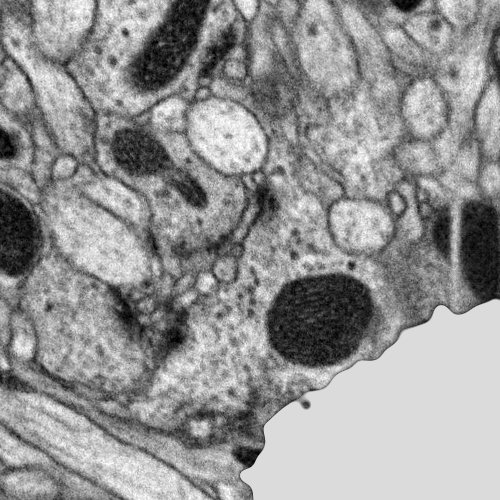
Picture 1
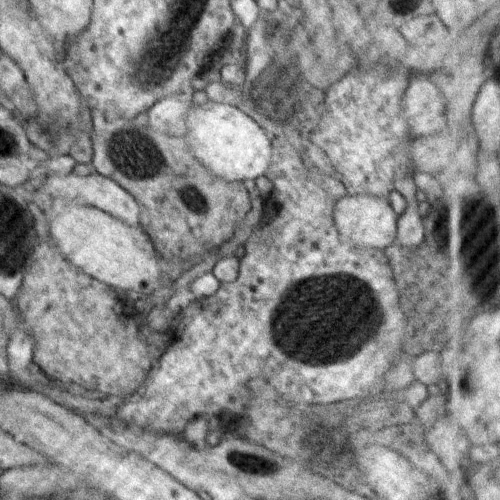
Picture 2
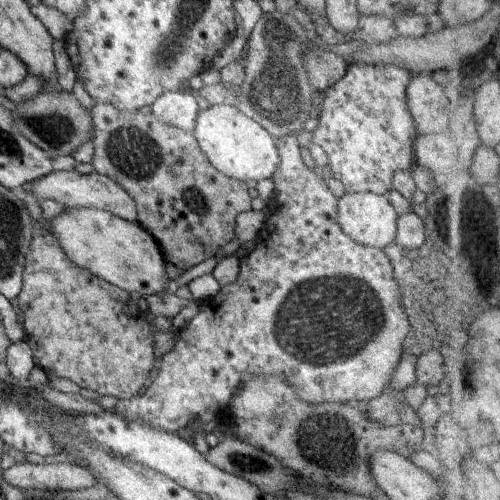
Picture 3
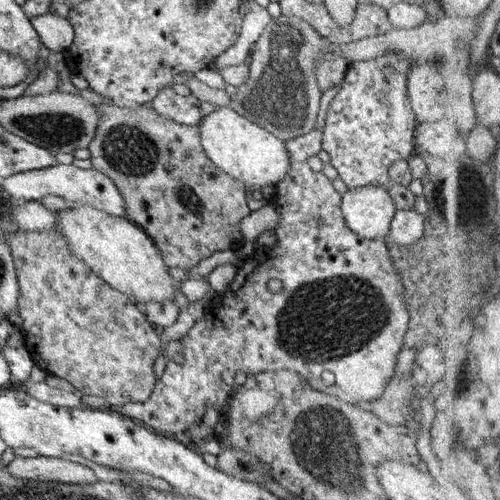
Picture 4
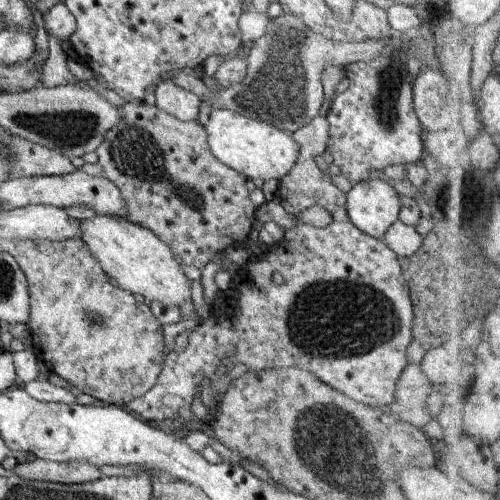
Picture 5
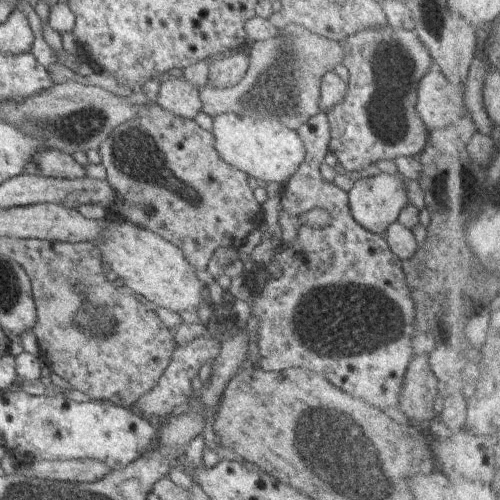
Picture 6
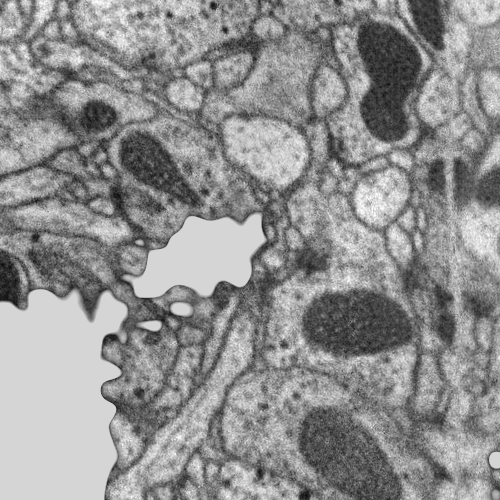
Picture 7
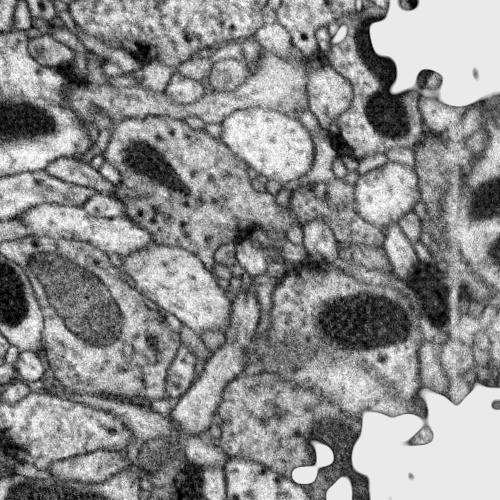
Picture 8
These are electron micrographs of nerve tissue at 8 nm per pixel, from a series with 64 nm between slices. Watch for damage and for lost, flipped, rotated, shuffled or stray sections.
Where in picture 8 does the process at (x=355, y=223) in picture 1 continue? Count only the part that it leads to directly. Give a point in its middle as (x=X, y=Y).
(x=382, y=197)

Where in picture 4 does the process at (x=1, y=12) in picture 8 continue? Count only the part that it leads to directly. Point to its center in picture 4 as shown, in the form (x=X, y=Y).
(x=9, y=71)

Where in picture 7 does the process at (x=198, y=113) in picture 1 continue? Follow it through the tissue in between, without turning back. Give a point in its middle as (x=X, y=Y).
(x=269, y=151)

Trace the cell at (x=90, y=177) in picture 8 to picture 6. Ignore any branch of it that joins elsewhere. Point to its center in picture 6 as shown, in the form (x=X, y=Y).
(x=50, y=163)

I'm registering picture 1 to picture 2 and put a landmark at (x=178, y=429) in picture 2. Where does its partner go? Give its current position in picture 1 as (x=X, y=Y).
(x=184, y=426)

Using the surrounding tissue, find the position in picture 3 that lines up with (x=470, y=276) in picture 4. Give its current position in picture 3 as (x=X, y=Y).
(x=471, y=288)

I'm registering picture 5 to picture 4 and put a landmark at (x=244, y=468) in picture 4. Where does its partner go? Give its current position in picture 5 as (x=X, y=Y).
(x=242, y=462)

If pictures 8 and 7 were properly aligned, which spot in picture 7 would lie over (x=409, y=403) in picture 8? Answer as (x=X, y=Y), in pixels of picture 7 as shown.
(x=412, y=403)

